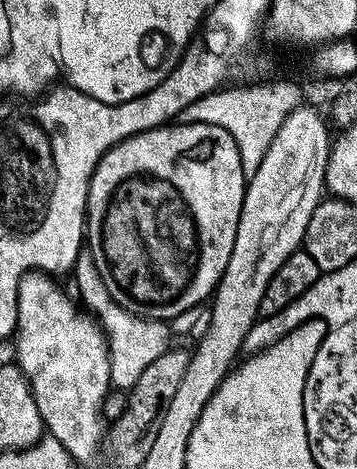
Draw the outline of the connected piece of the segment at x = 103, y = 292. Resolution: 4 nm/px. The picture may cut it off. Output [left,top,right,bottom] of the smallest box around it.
[72,248,171,391]

